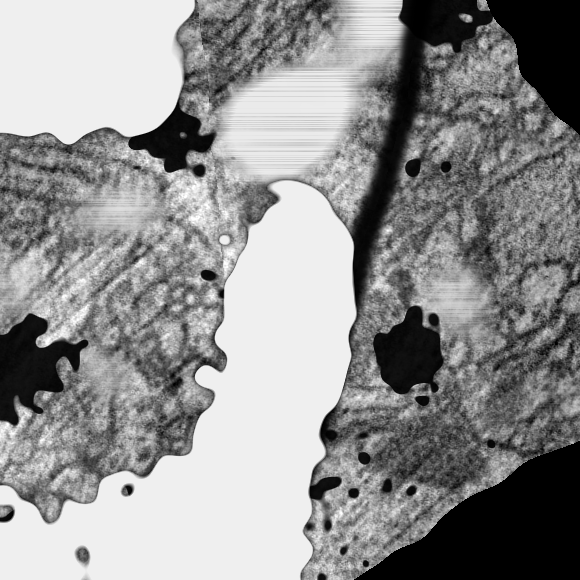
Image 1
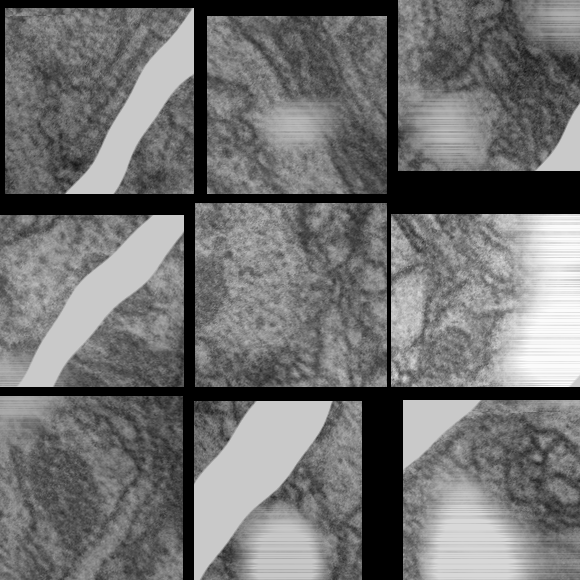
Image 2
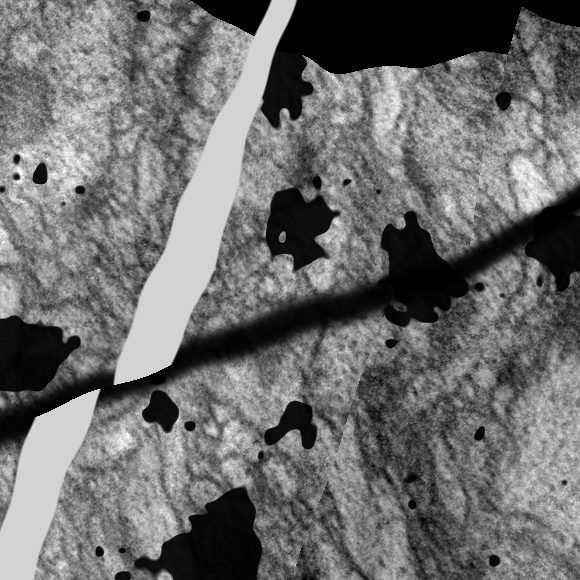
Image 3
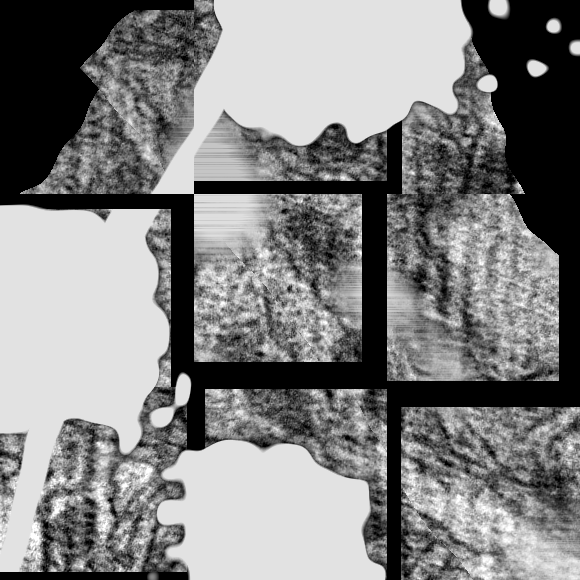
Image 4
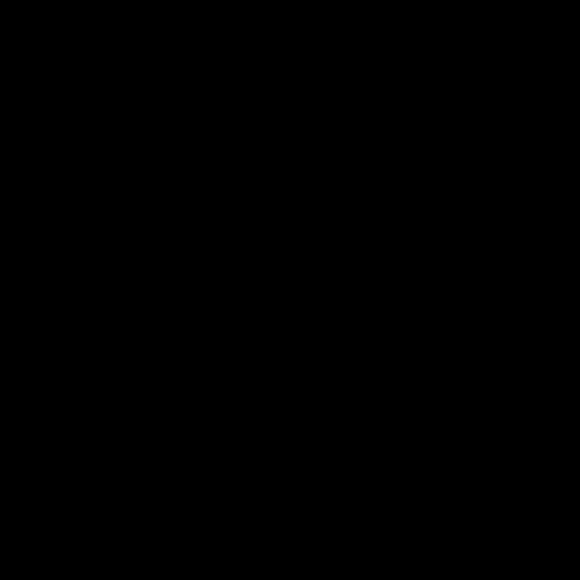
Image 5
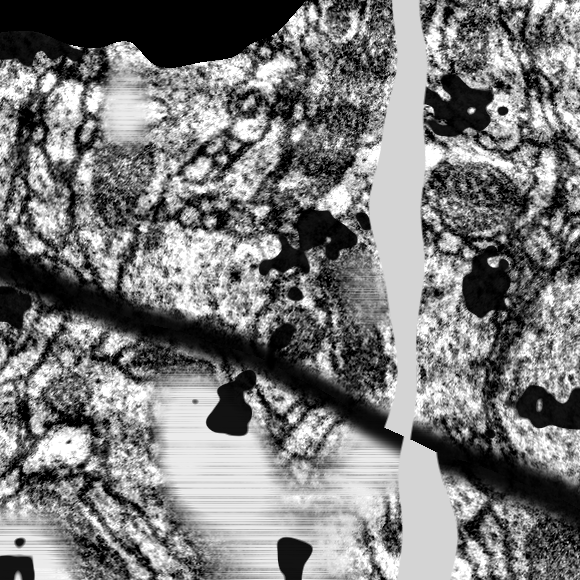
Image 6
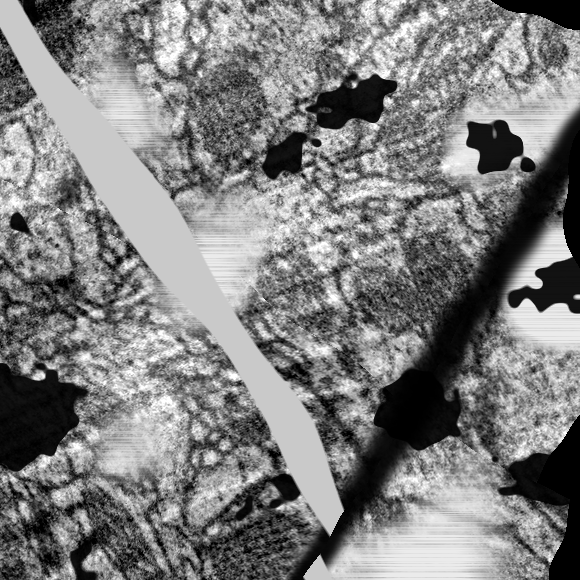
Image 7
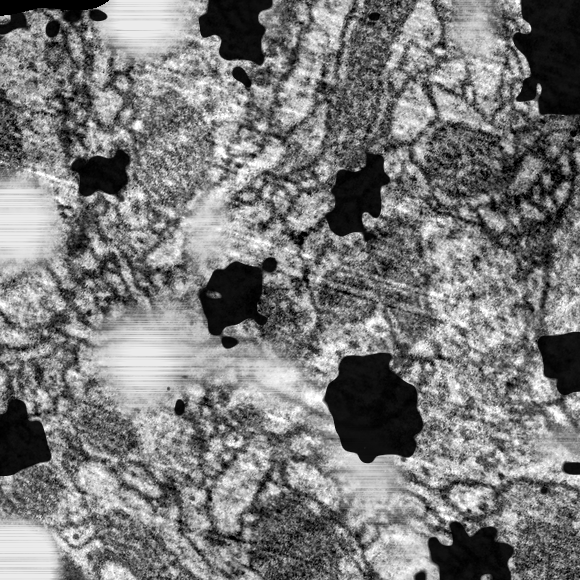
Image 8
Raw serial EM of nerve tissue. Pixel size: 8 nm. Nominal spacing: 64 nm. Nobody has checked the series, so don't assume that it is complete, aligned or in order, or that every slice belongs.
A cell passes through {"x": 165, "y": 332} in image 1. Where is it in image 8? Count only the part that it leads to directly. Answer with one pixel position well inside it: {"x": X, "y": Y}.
{"x": 304, "y": 477}

